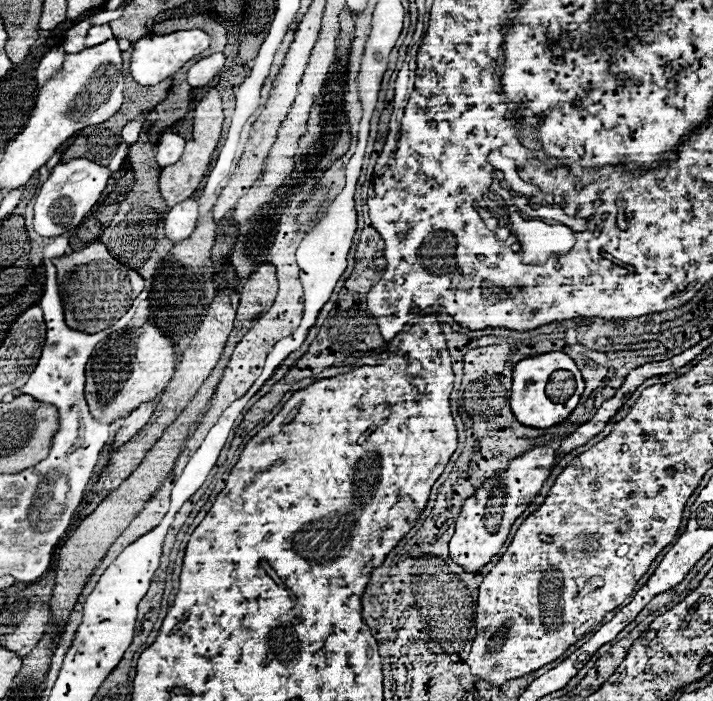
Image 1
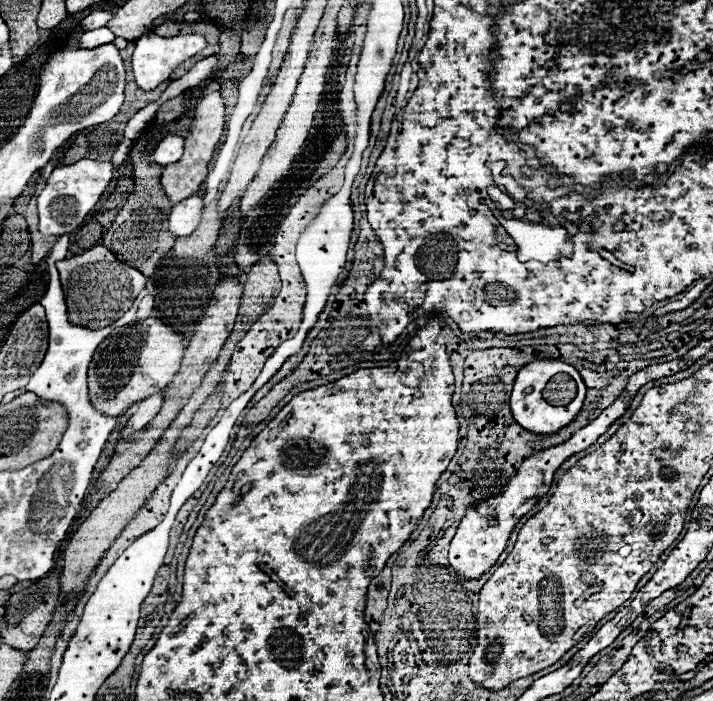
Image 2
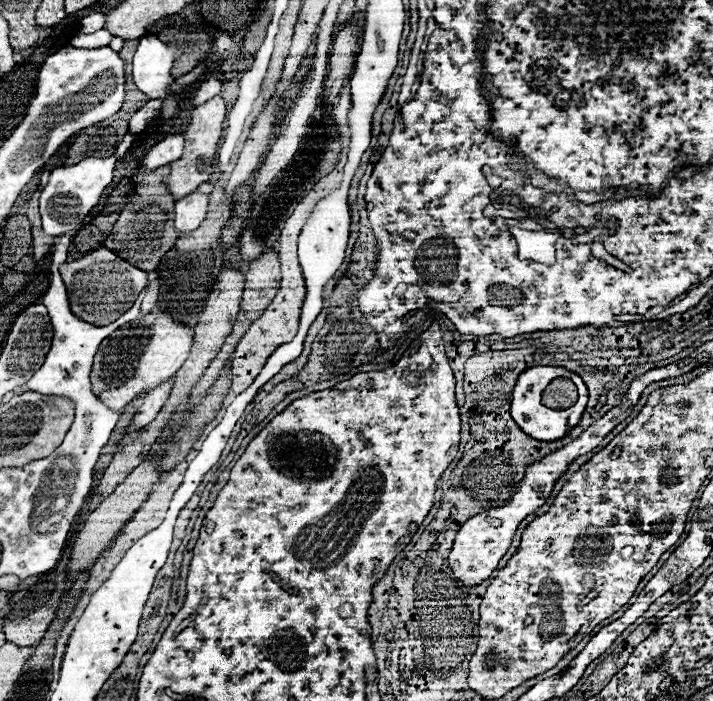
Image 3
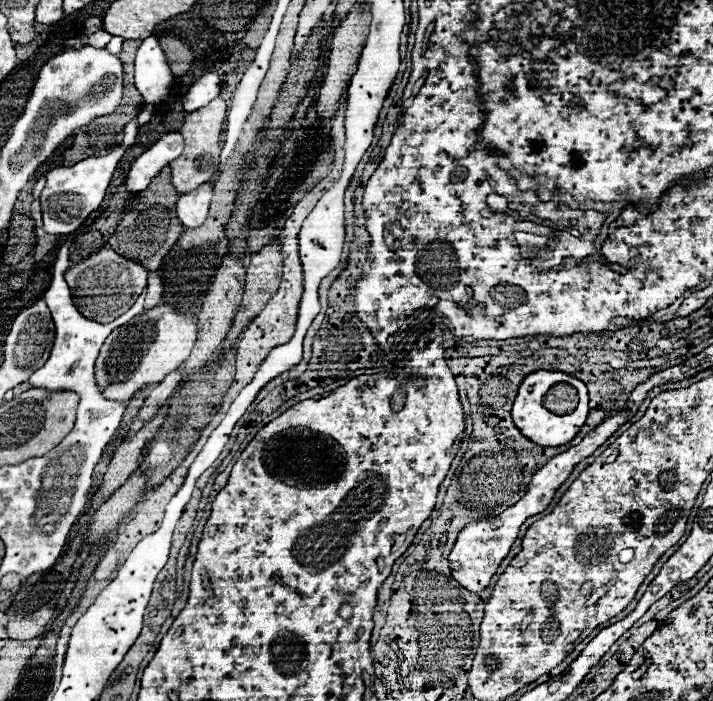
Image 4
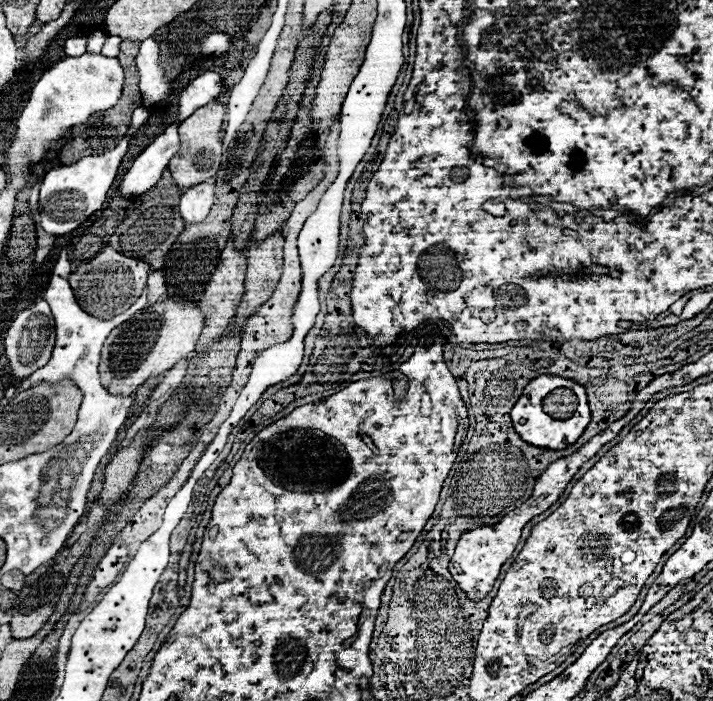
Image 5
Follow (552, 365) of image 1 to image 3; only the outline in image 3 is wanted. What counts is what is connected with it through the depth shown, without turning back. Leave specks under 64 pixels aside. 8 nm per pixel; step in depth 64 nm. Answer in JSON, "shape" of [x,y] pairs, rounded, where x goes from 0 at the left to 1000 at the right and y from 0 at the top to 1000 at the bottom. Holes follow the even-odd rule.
{"shape":[[[746,522],[741,528],[735,528],[724,545],[724,553],[718,559],[718,596],[721,602],[738,616],[743,619],[746,625],[755,625],[755,628],[783,628],[788,622],[794,622],[802,611],[805,611],[805,602],[813,602],[816,596],[816,588],[822,582],[822,573],[825,573],[825,556],[816,545],[816,539],[797,528],[797,525],[788,525],[788,522]],[[777,539],[799,539],[805,548],[811,548],[811,571],[799,579],[799,582],[791,582],[791,585],[774,585],[769,579],[760,576],[760,559],[763,553],[777,542]]]}

